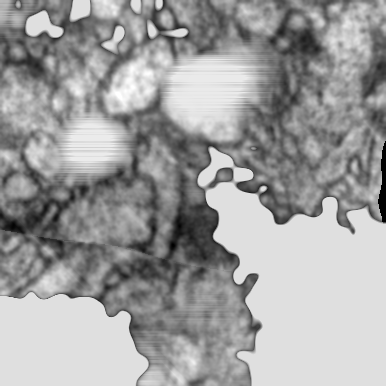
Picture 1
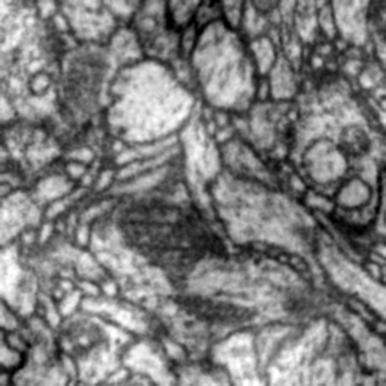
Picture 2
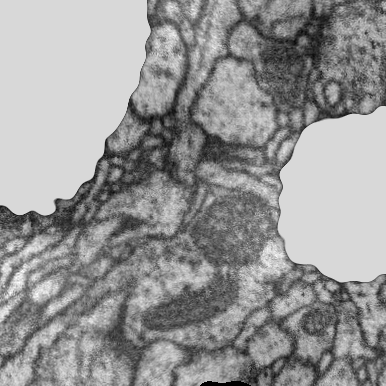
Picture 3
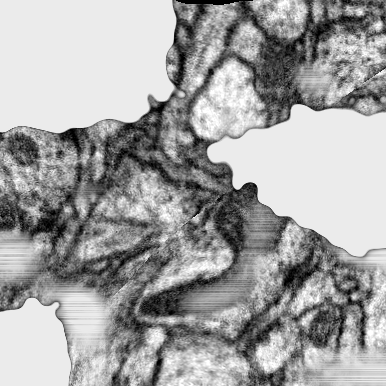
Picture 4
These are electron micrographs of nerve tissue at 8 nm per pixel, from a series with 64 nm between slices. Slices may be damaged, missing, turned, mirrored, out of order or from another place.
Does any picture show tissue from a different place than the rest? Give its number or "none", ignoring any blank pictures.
none

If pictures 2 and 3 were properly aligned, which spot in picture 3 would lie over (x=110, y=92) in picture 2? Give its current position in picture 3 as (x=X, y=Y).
(x=266, y=95)

